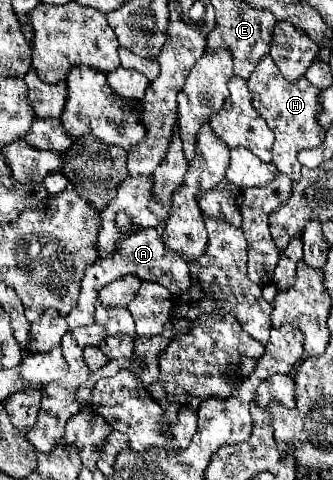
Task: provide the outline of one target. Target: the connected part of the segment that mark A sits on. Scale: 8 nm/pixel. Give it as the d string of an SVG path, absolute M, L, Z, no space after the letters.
M158 229L134 231L132 235L120 237L116 241L116 249L114 249L114 253L110 257L106 257L106 259L100 257L92 267L88 267L88 271L86 271L86 275L82 279L82 289L80 289L78 305L66 315L70 331L72 331L72 327L94 323L94 303L98 299L96 289L100 289L102 285L108 285L108 283L120 279L122 275L136 275L142 281L160 283L172 295L178 295L180 291L184 291L184 287L188 287L188 263L174 249L164 245L162 233Z

